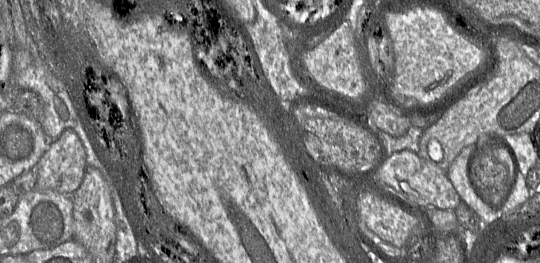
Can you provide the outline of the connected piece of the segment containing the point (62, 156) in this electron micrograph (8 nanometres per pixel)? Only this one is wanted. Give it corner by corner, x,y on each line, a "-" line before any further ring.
66,129
38,162
35,190
74,194
86,172
86,152
78,135

